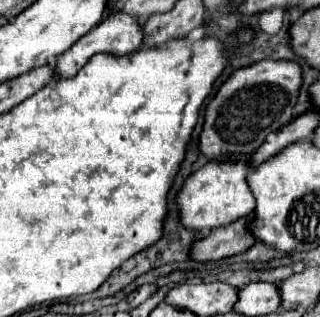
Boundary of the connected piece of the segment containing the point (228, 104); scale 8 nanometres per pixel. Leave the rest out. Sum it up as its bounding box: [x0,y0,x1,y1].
[200,61,302,159]

